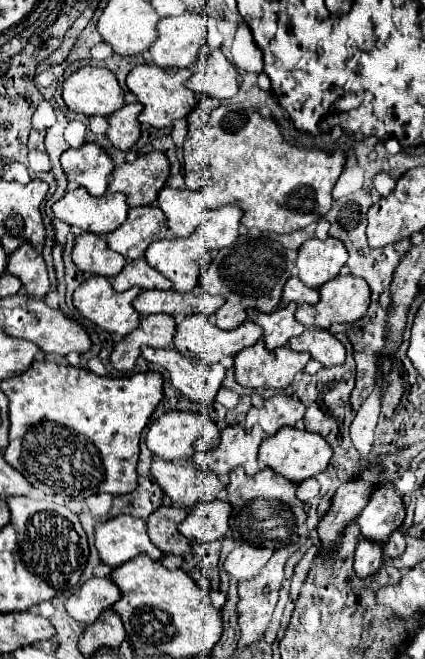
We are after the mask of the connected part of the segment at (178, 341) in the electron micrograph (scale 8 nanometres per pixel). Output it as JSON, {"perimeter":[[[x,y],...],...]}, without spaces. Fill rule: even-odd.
{"perimeter":[[[177,314],[172,316],[176,322],[176,334],[173,338],[175,342],[175,348],[189,356],[189,358],[195,358],[203,364],[213,364],[213,362],[219,362],[221,358],[225,356],[235,356],[237,352],[241,352],[243,348],[249,348],[253,346],[261,336],[263,336],[263,328],[259,328],[259,324],[247,320],[243,322],[239,328],[235,330],[221,330],[217,328],[213,322],[211,322],[210,316],[201,316],[201,314],[191,314],[191,316],[183,316],[183,314]]]}

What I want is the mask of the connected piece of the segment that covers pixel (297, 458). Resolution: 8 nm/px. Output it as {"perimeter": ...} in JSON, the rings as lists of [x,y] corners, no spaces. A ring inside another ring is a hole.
{"perimeter":[[[283,426],[277,434],[267,436],[259,448],[259,462],[273,468],[275,472],[279,472],[281,476],[285,476],[291,482],[303,482],[311,476],[317,476],[319,472],[323,472],[329,466],[331,456],[333,456],[333,450],[323,440],[323,436],[311,434],[311,432],[299,430],[299,428],[289,428],[289,426]]]}

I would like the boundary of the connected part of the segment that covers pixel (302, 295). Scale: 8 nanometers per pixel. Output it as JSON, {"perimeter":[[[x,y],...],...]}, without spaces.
{"perimeter":[[[289,278],[285,288],[283,288],[283,298],[281,298],[285,304],[289,302],[297,302],[297,304],[317,304],[319,302],[319,292],[317,290],[311,290],[307,288],[299,278]]]}

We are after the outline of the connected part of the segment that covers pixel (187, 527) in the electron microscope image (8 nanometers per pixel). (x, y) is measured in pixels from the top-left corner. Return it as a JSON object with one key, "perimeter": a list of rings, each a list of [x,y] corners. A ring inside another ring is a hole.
{"perimeter":[[[211,500],[199,504],[179,524],[179,532],[194,543],[209,543],[221,540],[229,530],[231,504],[223,500]]]}

